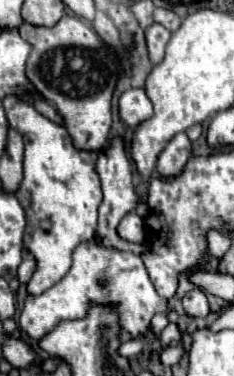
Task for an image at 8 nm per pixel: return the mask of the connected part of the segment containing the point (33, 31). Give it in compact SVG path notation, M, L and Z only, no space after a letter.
M62 16L52 28L20 24L18 32L32 44L32 52L26 62L26 76L36 92L52 102L64 120L68 134L76 148L100 150L106 146L112 126L110 100L116 82L124 74L126 62L130 62L132 46L122 50L104 44L104 40L78 16Z

